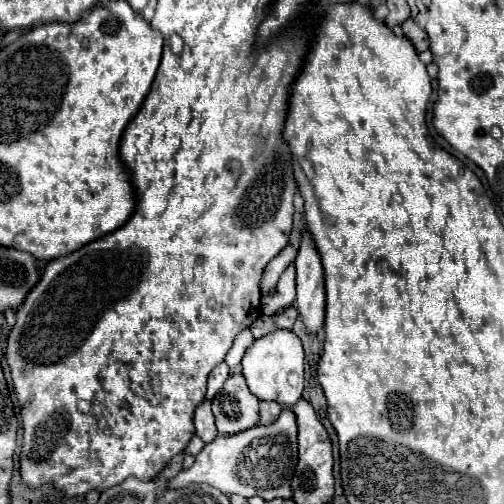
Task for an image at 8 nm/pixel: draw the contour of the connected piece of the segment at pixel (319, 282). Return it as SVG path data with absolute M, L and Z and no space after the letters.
M308 232L296 256L296 308L308 334L324 328L324 270Z

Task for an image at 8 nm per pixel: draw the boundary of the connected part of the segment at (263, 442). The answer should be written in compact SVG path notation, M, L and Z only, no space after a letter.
M282 410L280 418L268 426L258 424L256 428L236 432L236 436L218 436L208 442L196 456L196 462L168 480L164 490L180 490L190 484L208 484L222 490L226 496L260 496L264 500L292 498L292 476L296 462L296 418L292 410Z

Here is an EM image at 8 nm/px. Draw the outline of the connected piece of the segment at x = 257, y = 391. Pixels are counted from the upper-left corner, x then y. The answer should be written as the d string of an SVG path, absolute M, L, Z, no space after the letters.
M276 330L254 340L242 358L242 374L258 400L276 400L282 406L294 406L304 390L304 350L292 330Z

